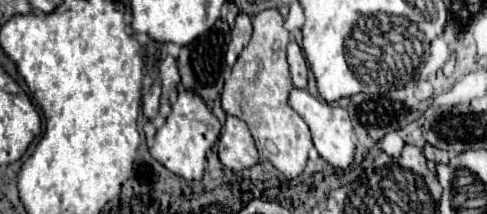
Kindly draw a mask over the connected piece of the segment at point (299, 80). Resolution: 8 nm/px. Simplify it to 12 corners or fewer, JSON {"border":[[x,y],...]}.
{"border":[[291,37],[287,61],[293,85],[307,87],[309,67],[297,41]]}

